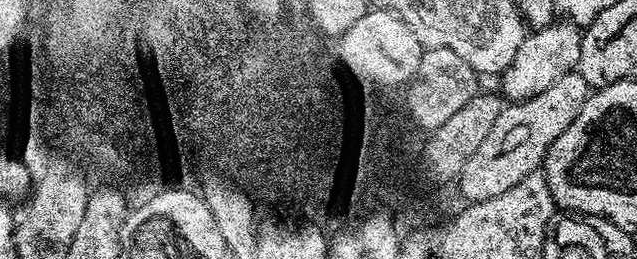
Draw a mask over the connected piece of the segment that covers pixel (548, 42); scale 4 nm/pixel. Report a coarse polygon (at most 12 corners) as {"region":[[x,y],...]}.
{"region":[[570,22],[528,33],[500,93],[518,102],[578,67]]}

